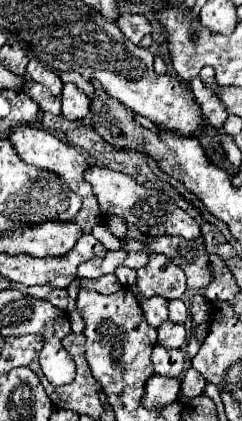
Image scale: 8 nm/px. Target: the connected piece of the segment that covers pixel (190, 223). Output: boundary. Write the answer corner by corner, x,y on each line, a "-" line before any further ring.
89,165
89,169
83,173
83,177
93,185
93,193
99,201
99,209
101,209
103,217
107,217
107,215
123,217
127,223
135,225
141,233
153,235
153,237
179,235
185,239
197,239
201,233
197,221
191,215
187,215
183,209
179,209
169,195
165,195
157,189
143,187
143,185
135,183
129,175
111,171
109,167

